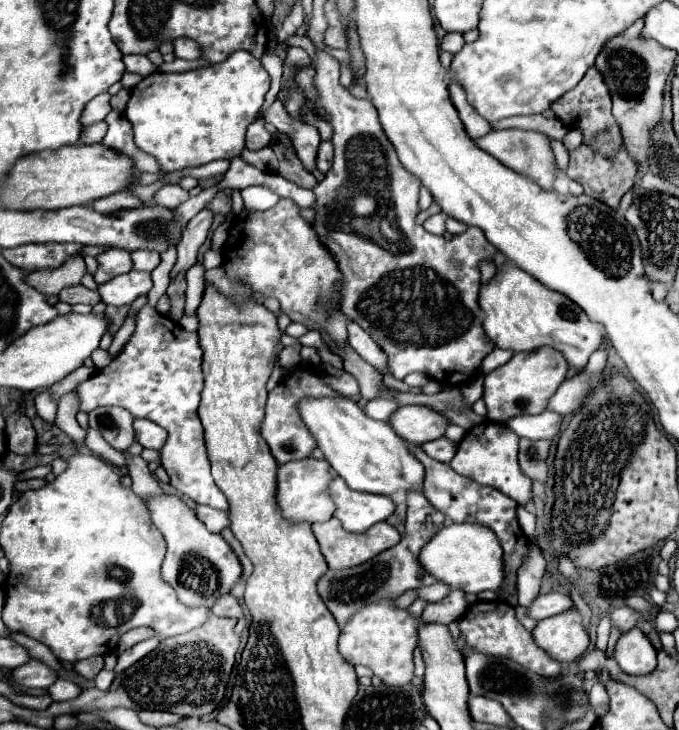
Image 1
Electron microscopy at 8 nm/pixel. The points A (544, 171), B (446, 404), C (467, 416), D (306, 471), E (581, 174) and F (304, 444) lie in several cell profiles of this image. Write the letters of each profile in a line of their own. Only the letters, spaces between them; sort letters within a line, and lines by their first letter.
A
B C
D
E
F

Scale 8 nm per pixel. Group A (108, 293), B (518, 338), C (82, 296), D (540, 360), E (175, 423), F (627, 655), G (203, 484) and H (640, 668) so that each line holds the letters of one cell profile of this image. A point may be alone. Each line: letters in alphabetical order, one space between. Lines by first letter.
A
B
C
D
E G
F H

